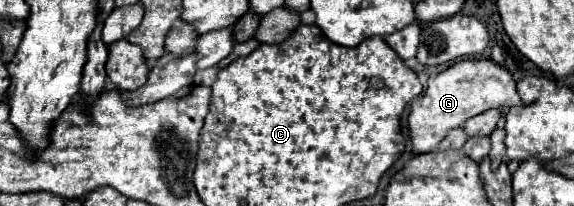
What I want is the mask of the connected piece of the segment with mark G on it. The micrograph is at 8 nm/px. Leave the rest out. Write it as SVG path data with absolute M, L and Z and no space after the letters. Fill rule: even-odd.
M484 58L460 60L444 72L430 76L426 92L412 102L412 112L408 116L412 146L418 152L432 152L448 136L450 130L462 128L468 118L478 116L490 108L502 110L512 106L522 106L522 100L516 92L516 82L506 66Z

